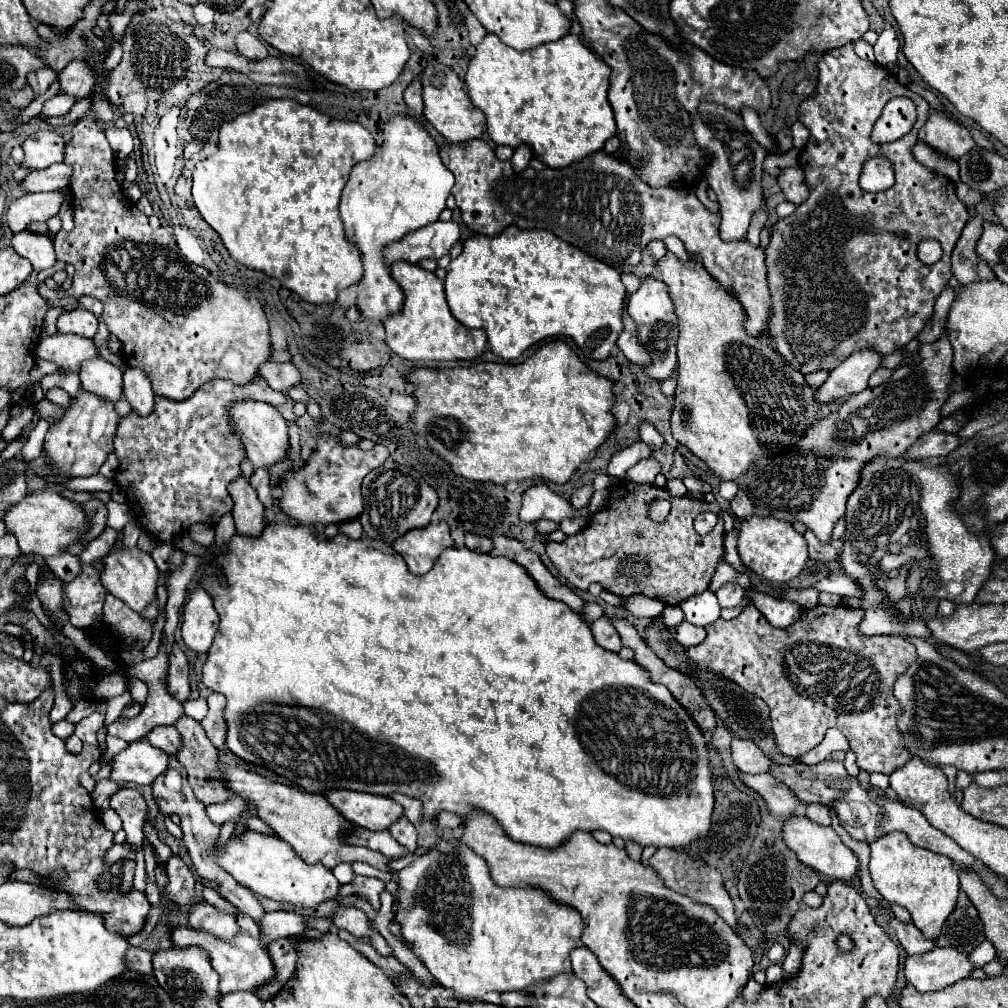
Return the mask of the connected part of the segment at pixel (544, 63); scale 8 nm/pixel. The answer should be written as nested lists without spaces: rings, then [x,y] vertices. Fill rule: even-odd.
[[[486,34],[470,58],[464,82],[470,100],[486,114],[486,130],[494,144],[512,148],[526,144],[532,152],[536,152],[536,158],[550,168],[570,166],[572,162],[578,162],[602,150],[606,140],[616,134],[614,112],[606,94],[610,82],[610,66],[594,52],[590,52],[574,34],[526,52],[518,52],[506,46],[496,34]]]

